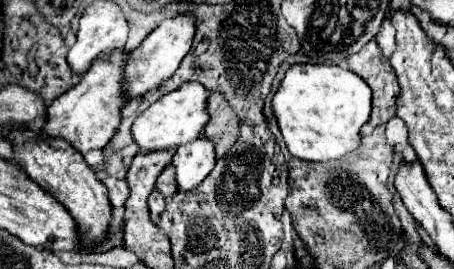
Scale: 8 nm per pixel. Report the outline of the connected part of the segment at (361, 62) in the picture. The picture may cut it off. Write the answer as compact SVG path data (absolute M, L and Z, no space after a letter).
M370 41L368 45L364 45L364 49L354 53L348 59L348 65L372 89L374 97L368 123L372 127L388 123L396 115L396 99L400 95L400 85L390 65L384 65L384 61L380 61L380 49L376 41Z

